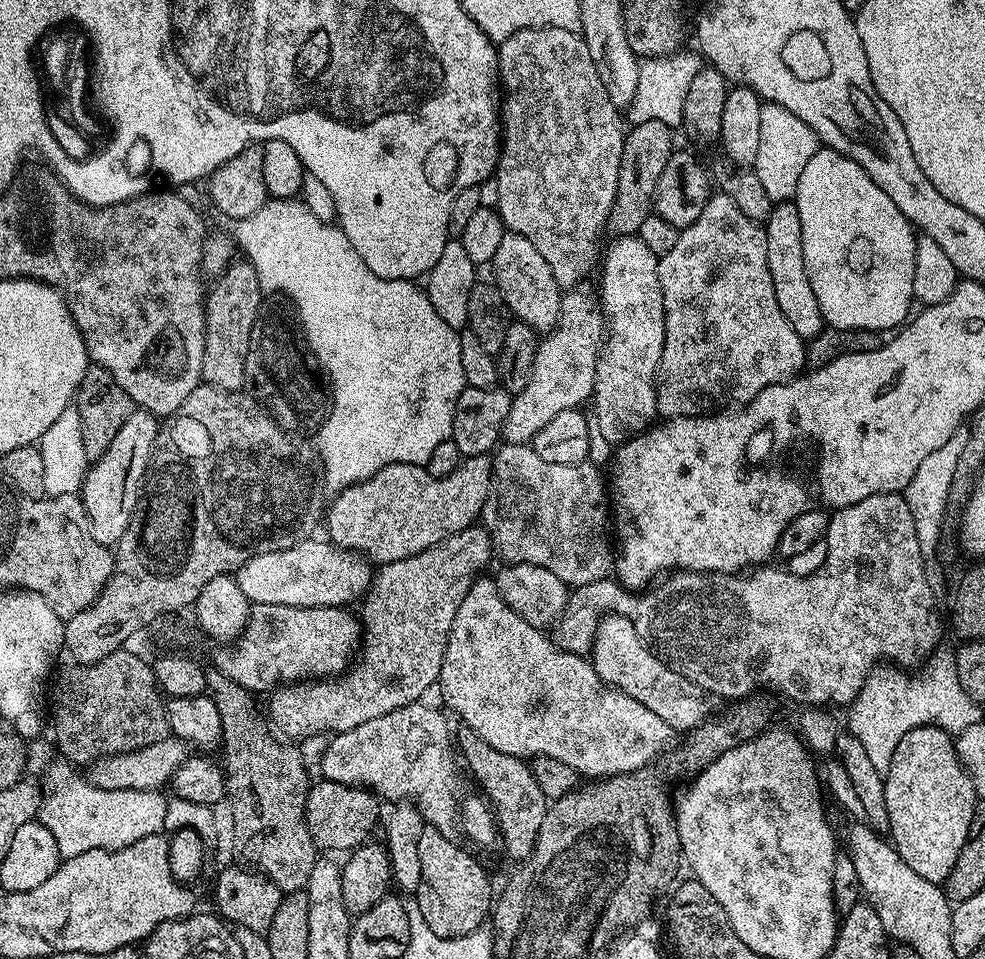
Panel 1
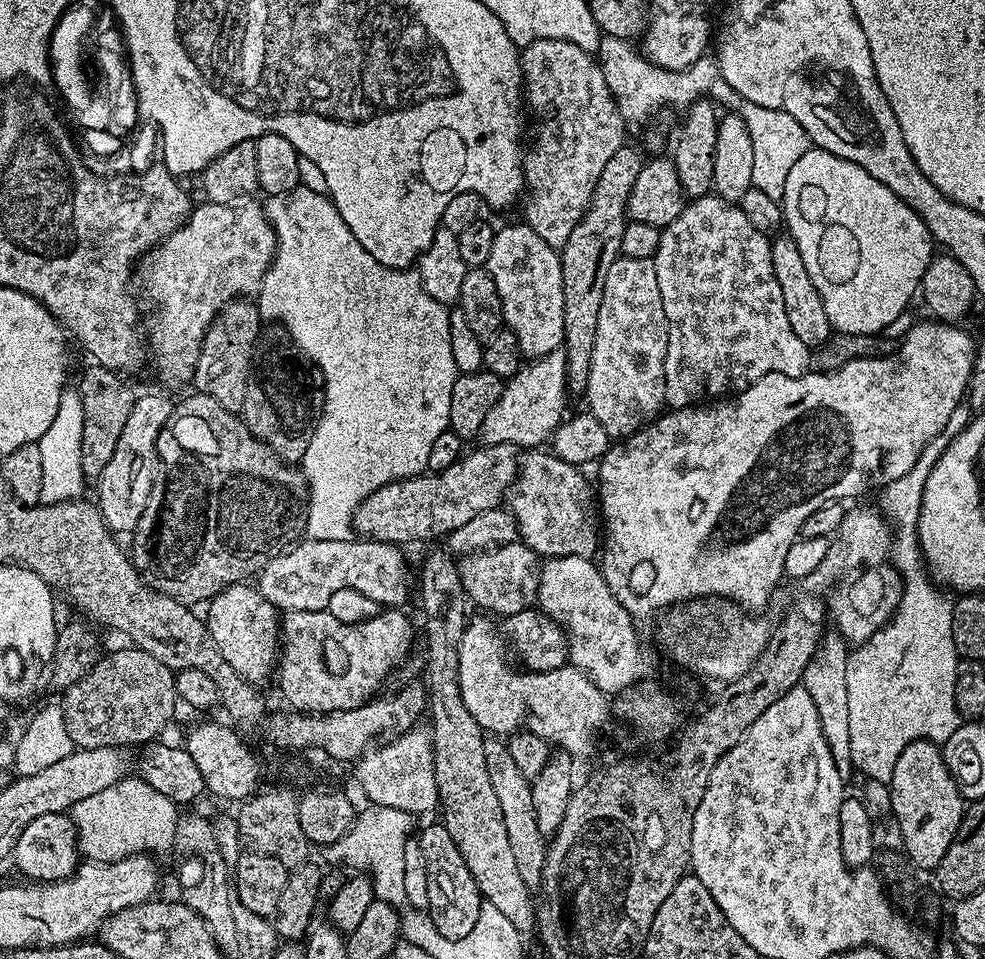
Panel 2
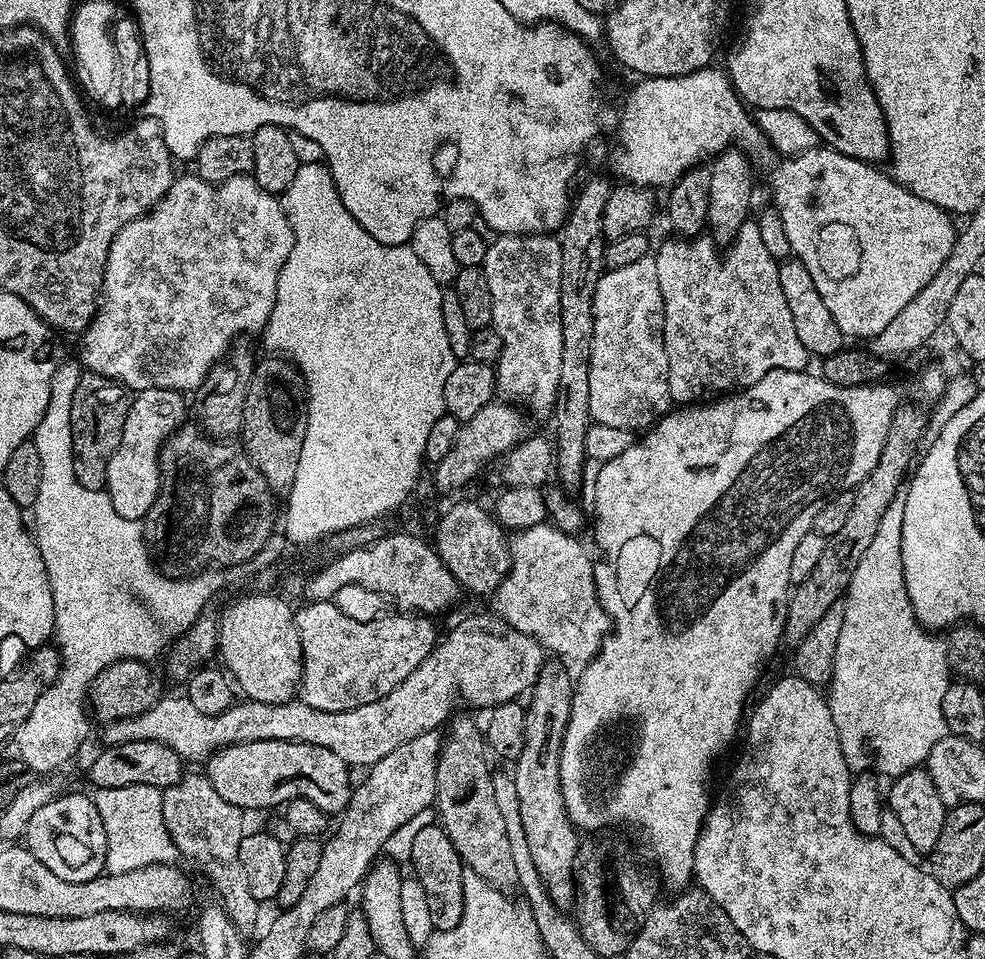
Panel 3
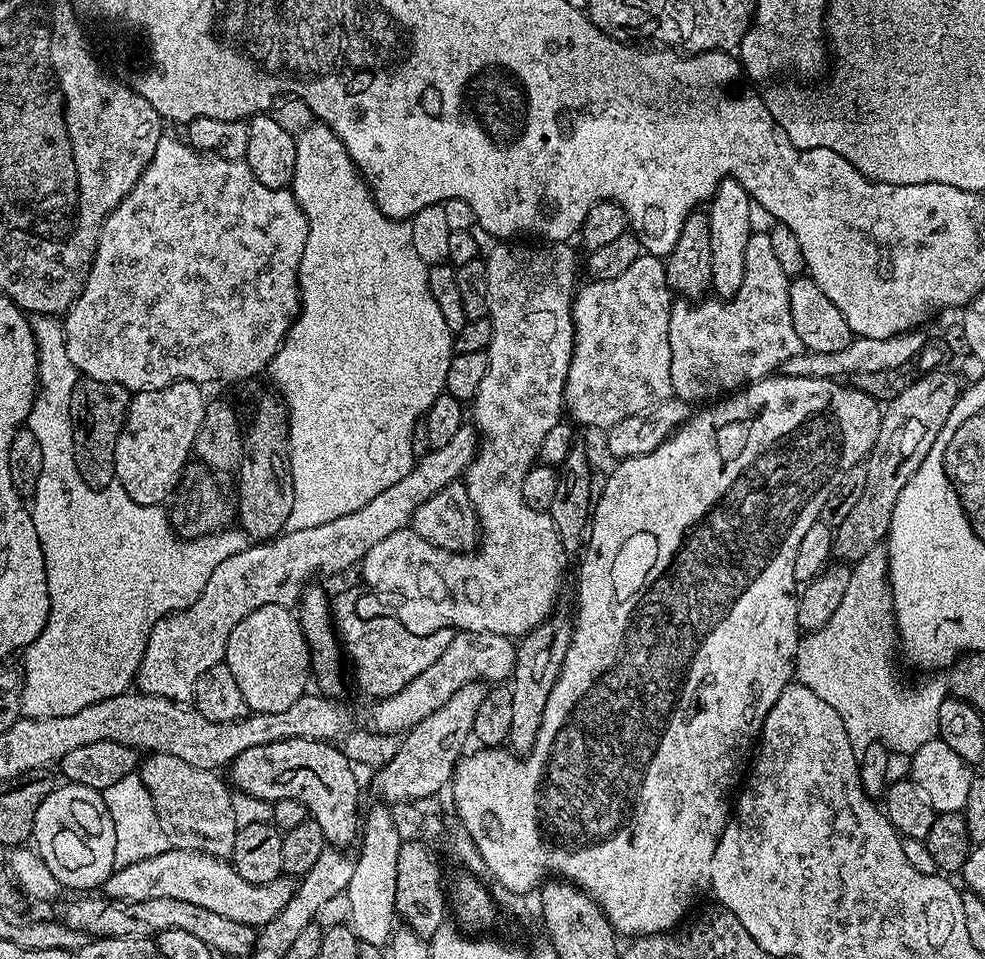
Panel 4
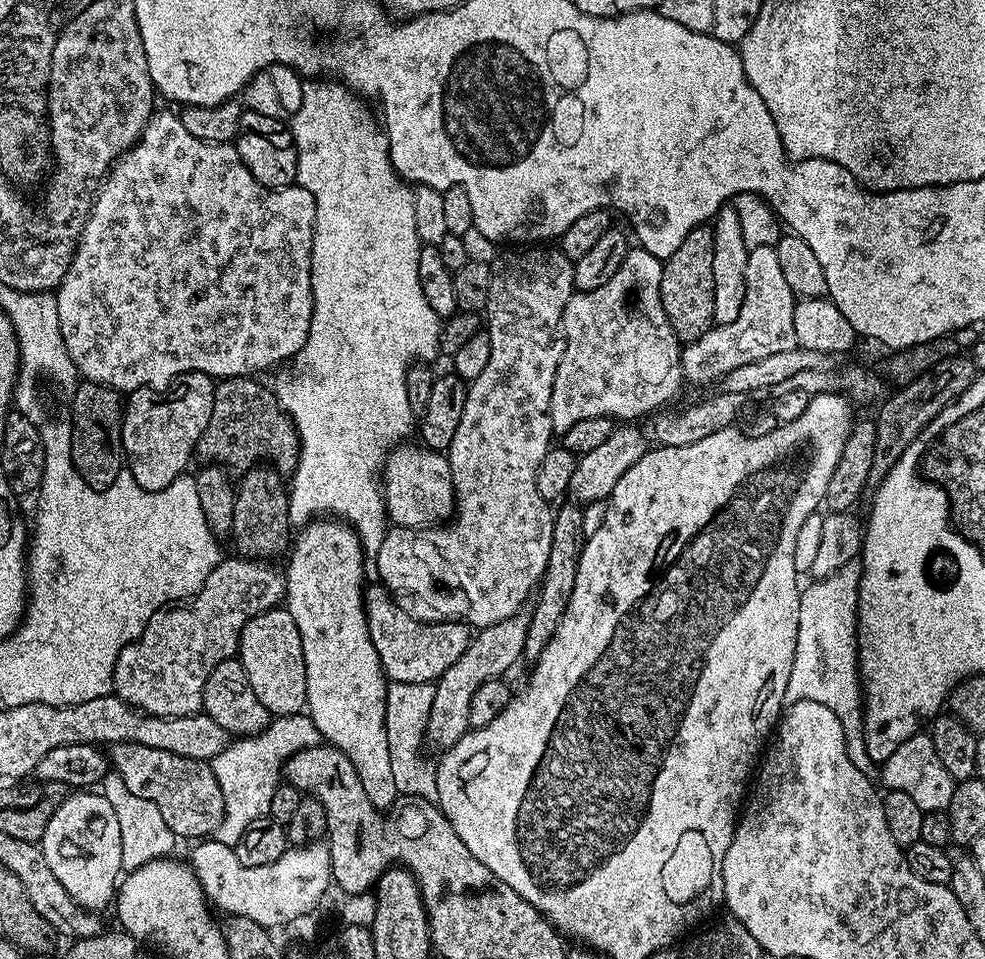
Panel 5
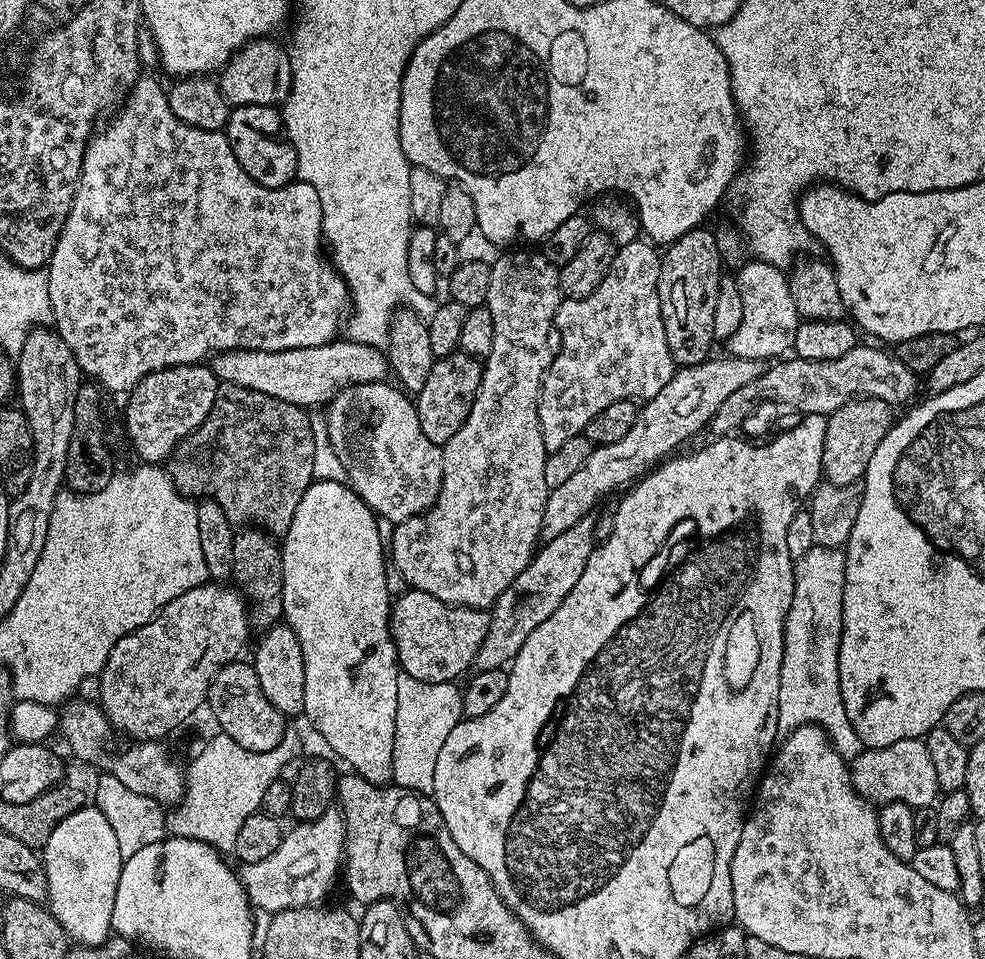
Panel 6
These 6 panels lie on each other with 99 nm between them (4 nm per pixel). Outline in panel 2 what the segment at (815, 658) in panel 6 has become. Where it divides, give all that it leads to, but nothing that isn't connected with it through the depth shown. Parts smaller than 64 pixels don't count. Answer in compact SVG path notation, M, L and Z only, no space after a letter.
M910 466L910 470L902 474L902 478L883 485L882 490L888 493L888 503L879 504L878 508L881 513L887 513L886 519L892 525L894 533L892 560L900 571L901 580L904 581L904 593L900 599L901 604L896 607L895 617L889 620L885 627L876 631L869 640L851 649L846 670L852 767L859 775L861 772L861 777L871 777L883 784L891 781L894 762L898 762L898 754L902 754L902 750L906 750L910 742L931 740L934 744L943 745L944 740L950 738L950 734L954 734L954 730L958 730L962 722L960 711L954 702L954 674L961 657L954 646L953 601L943 596L945 593L934 583L923 563L917 562L912 565L908 561L909 526L914 526L917 522L910 510L908 492L912 492L916 480L920 480L920 472L922 472L920 466L918 468Z

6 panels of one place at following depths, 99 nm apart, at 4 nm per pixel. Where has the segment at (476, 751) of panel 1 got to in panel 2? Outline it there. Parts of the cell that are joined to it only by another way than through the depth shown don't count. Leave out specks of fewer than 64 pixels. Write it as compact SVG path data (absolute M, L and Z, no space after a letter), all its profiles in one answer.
M488 738L485 742L486 767L494 786L495 797L502 808L503 821L506 824L507 837L510 838L511 852L515 857L522 881L531 890L539 889L542 882L542 870L548 857L548 844L545 833L538 830L538 817L534 814L534 794L529 776L518 770L514 757L510 755L507 743L500 738Z

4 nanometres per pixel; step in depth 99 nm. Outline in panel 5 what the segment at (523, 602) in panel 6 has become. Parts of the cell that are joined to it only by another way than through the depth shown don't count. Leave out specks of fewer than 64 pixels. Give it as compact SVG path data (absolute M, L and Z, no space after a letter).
M521 610L515 616L502 622L494 622L490 626L479 629L473 635L470 646L446 674L442 674L434 684L434 706L430 710L427 743L437 744L440 750L454 746L458 738L469 732L470 702L478 691L478 686L487 680L499 680L519 661L526 646L526 630L528 629L529 613Z

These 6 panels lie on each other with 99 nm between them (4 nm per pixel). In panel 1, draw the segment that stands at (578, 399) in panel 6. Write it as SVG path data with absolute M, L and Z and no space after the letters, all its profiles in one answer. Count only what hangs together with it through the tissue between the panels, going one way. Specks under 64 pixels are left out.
M636 234L622 236L611 242L613 244L609 246L608 253L604 256L604 277L600 280L600 292L598 291L598 299L606 321L606 339L600 349L600 361L596 364L596 381L594 382L591 403L596 404L595 431L602 438L606 438L608 444L619 446L632 440L640 432L647 432L658 416L656 411L656 371L660 368L662 346L664 345L664 303L662 302L662 286L658 282L658 258L654 254L654 250L650 250L650 246L646 246L646 242L642 242L639 235Z

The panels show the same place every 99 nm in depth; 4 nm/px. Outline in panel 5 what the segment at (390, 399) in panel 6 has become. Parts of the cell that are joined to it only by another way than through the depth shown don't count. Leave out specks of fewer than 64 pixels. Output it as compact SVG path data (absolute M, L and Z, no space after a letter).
M404 442L388 453L382 473L382 499L387 519L397 528L434 528L451 521L456 491L450 462L443 451Z

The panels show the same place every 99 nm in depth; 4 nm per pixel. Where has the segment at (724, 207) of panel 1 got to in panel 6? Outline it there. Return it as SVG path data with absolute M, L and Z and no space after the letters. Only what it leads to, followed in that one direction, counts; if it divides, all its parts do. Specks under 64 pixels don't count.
M752 258L749 261L734 276L738 292L742 296L742 320L737 322L737 329L726 340L726 346L727 351L738 358L768 362L773 358L783 357L791 349L796 327L802 321L798 310L794 310L794 298L790 298L787 275L779 267L764 260Z

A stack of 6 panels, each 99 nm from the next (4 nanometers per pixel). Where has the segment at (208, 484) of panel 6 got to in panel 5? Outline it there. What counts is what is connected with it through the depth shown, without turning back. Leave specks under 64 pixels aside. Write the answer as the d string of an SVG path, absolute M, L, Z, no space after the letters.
M234 376L216 384L214 410L202 438L196 443L195 455L201 456L204 462L223 466L233 473L236 471L236 474L243 474L261 462L267 462L281 473L291 474L300 457L296 427L276 401L275 391L271 387L263 388L258 381Z

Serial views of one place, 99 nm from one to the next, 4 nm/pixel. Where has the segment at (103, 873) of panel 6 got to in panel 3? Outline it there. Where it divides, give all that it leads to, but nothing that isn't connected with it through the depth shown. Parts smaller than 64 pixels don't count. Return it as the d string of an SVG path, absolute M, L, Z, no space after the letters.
M72 792L69 796L57 795L56 799L46 802L42 810L37 810L34 818L30 818L26 833L26 846L58 878L66 878L66 882L86 882L90 878L101 875L105 871L106 862L106 830L102 826L102 818L98 814L98 806L91 795L83 796L80 792Z

